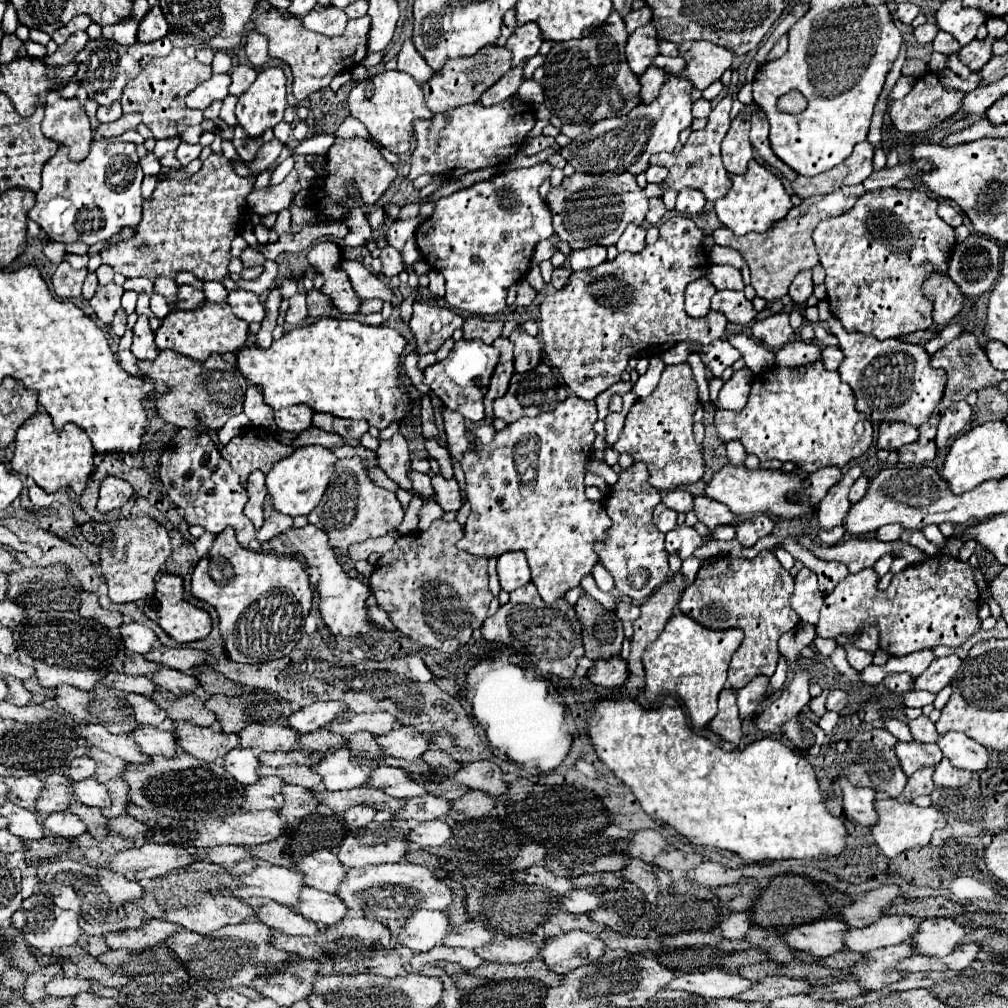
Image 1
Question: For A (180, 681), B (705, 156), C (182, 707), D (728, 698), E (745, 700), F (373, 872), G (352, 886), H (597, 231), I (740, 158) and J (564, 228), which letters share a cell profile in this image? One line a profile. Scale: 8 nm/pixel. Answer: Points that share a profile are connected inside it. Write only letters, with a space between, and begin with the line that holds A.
A
B
C
D
E
F G
H J
I

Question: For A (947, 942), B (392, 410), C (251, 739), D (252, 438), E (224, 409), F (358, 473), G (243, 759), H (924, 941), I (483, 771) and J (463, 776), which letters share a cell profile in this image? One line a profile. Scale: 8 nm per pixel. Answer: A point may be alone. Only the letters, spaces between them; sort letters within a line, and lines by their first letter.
A H
B
C
D
E
F
G
I J

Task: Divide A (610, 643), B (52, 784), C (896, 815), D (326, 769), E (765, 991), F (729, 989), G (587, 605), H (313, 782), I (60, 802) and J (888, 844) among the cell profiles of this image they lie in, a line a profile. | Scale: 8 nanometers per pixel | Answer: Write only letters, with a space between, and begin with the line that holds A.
A G
B I
C J
D
E
F
H

